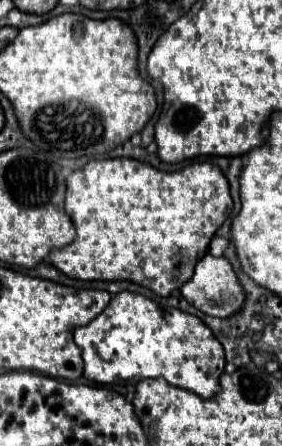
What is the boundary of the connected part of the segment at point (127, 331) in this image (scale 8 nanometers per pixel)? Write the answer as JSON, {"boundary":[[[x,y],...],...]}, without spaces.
{"boundary":[[[119,292],[117,296],[113,296],[101,316],[91,320],[87,326],[75,328],[75,342],[81,348],[85,362],[83,376],[99,384],[123,384],[133,378],[137,380],[163,376],[169,384],[191,390],[201,398],[213,398],[221,390],[219,376],[225,368],[225,354],[221,342],[211,336],[211,330],[197,316],[181,312],[177,308],[161,308],[141,294]]]}

